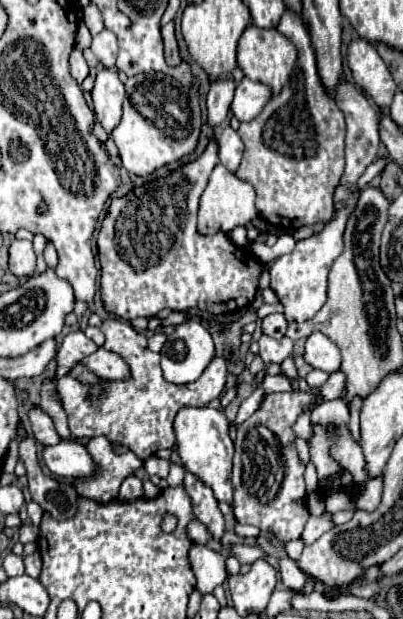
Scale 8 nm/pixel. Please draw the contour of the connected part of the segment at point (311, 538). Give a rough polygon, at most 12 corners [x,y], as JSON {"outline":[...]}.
{"outline":[[332,514],[310,516],[301,535],[311,545],[334,527]]}

